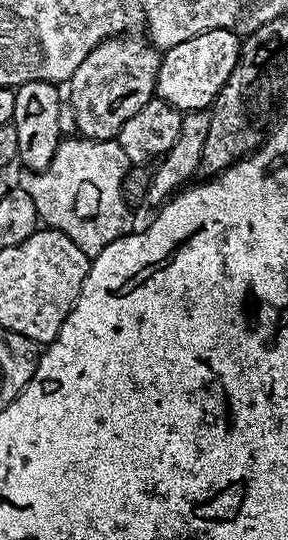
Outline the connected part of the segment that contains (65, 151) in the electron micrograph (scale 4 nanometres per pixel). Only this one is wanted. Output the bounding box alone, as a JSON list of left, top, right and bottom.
[18,136,133,260]

